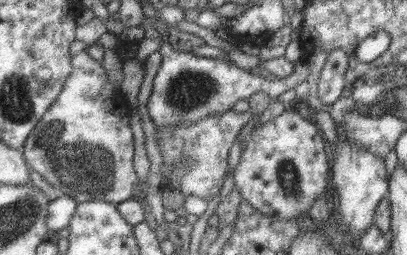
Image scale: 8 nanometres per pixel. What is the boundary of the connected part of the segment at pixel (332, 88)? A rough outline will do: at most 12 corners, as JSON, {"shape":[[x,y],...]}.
{"shape":[[330,50],[319,73],[317,95],[332,104],[345,83],[348,56]]}

